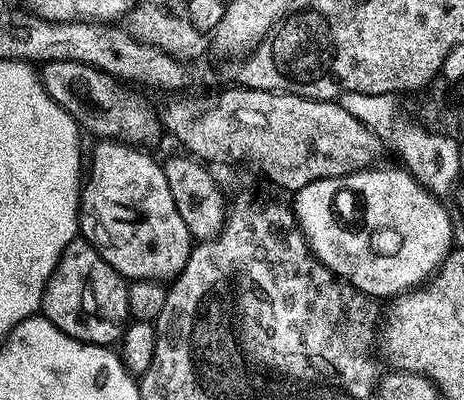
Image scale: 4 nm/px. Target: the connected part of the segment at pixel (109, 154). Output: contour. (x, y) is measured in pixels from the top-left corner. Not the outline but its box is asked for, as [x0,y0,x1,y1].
[80,139,194,283]

